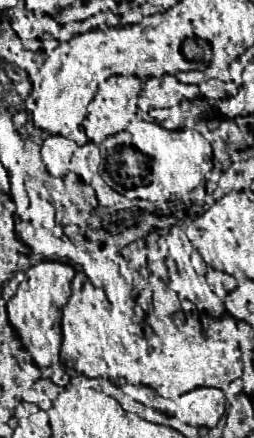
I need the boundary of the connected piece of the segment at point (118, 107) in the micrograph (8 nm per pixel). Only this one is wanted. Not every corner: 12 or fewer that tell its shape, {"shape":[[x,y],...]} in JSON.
{"shape":[[140,82],[100,84],[82,132],[90,144],[124,132],[138,114]]}

